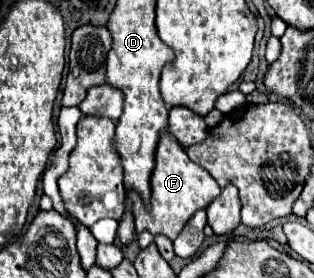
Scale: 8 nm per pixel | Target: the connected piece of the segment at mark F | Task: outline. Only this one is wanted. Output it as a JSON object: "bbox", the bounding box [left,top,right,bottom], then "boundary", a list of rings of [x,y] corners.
{"bbox":[127,129,221,239],"boundary":[[[167,129],[161,131],[161,139],[159,139],[159,145],[155,151],[155,169],[151,173],[149,183],[151,183],[149,203],[145,203],[137,191],[133,191],[133,189],[127,191],[129,199],[133,203],[135,227],[139,233],[143,229],[147,229],[153,235],[163,233],[169,239],[175,239],[179,235],[179,231],[183,229],[183,225],[189,221],[189,217],[197,209],[207,207],[209,201],[221,193],[221,187],[217,185],[217,181],[213,181],[213,177],[209,173],[205,173],[205,169],[201,169],[197,163],[189,161],[185,147],[181,147]]]}

